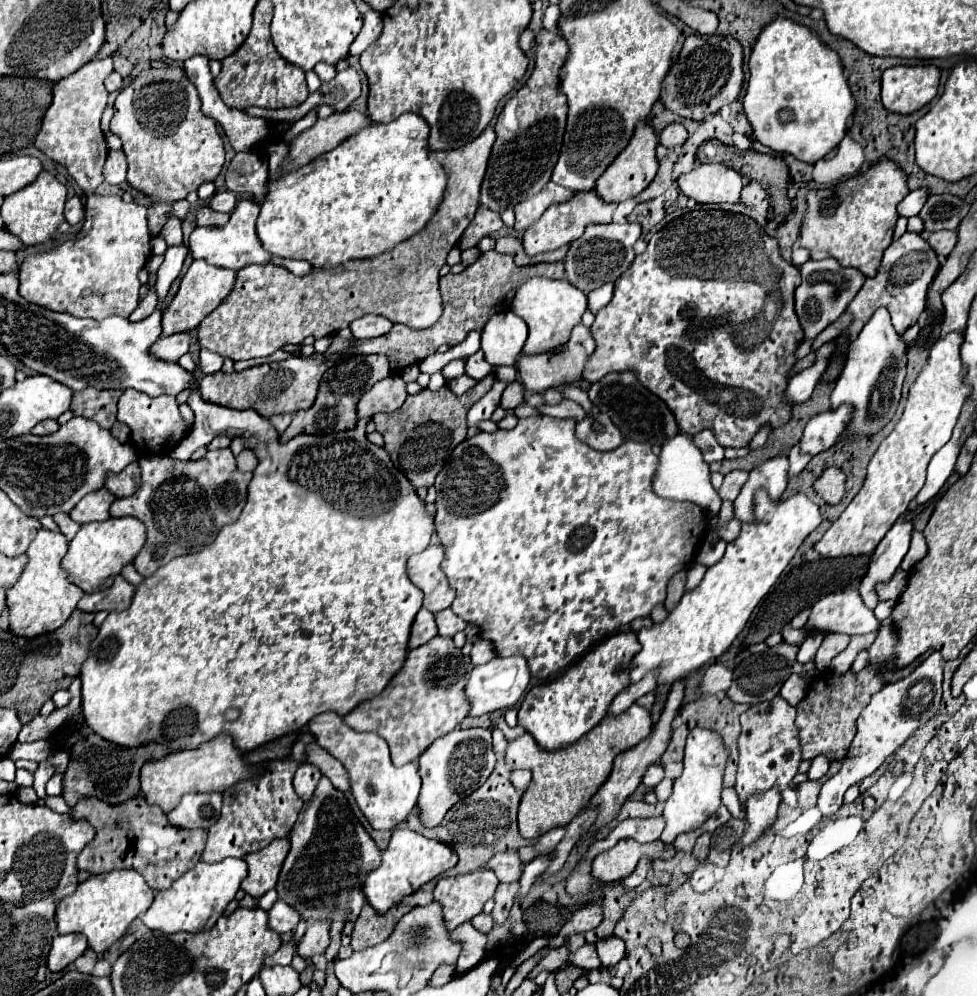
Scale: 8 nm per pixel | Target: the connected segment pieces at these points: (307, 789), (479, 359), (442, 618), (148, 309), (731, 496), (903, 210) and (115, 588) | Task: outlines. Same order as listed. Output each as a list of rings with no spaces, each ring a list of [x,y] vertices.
[[[301,763],[295,771],[295,777],[293,777],[293,787],[295,787],[295,793],[303,799],[303,801],[309,801],[317,783],[321,779],[321,771],[319,767],[311,765],[311,763]]]
[[[477,351],[475,355],[471,355],[469,359],[467,359],[467,363],[465,363],[465,373],[471,377],[471,379],[475,379],[475,381],[479,381],[479,379],[483,379],[487,373],[491,373],[493,371],[493,367],[483,359],[483,351]]]
[[[443,609],[435,615],[435,621],[437,621],[437,627],[439,627],[439,635],[441,637],[453,637],[455,633],[463,631],[465,629],[465,621],[461,617],[457,617],[451,609]]]
[[[153,289],[145,295],[145,299],[141,299],[141,303],[139,303],[139,307],[133,311],[133,313],[129,316],[129,320],[132,322],[137,322],[145,319],[151,313],[153,313],[153,309],[155,309],[155,295],[153,295]]]
[[[735,469],[735,471],[727,473],[727,475],[725,475],[725,481],[723,481],[721,489],[719,489],[719,497],[721,497],[721,499],[735,501],[735,497],[739,495],[741,487],[743,487],[745,481],[747,481],[747,477],[749,477],[747,471],[737,471],[737,469]]]
[[[917,189],[917,191],[911,191],[901,203],[899,203],[899,215],[903,217],[913,217],[921,211],[925,199],[927,199],[927,191],[925,189]]]
[[[121,575],[115,577],[113,585],[105,591],[95,591],[95,593],[85,593],[77,605],[81,611],[123,611],[131,603],[135,587],[129,585]]]

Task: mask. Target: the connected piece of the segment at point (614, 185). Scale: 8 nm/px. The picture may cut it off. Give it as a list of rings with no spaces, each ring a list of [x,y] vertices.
[[[639,123],[637,131],[633,133],[633,141],[617,159],[613,161],[613,167],[605,171],[595,183],[595,193],[601,195],[605,203],[623,203],[627,199],[637,197],[655,177],[657,173],[657,157],[655,157],[655,147],[657,147],[657,135],[649,123]]]

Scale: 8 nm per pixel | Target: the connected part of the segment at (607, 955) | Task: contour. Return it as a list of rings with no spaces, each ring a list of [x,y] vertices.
[[[607,937],[597,943],[597,955],[605,969],[615,967],[625,957],[625,943],[617,937]]]

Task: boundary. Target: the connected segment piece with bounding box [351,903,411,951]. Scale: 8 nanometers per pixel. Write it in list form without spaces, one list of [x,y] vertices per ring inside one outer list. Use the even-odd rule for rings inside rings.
[[[367,903],[361,909],[361,915],[355,921],[355,929],[351,935],[351,947],[353,951],[361,951],[367,947],[373,947],[389,937],[389,931],[393,931],[393,923],[401,919],[411,907],[405,905],[395,905],[387,913],[375,913]]]

